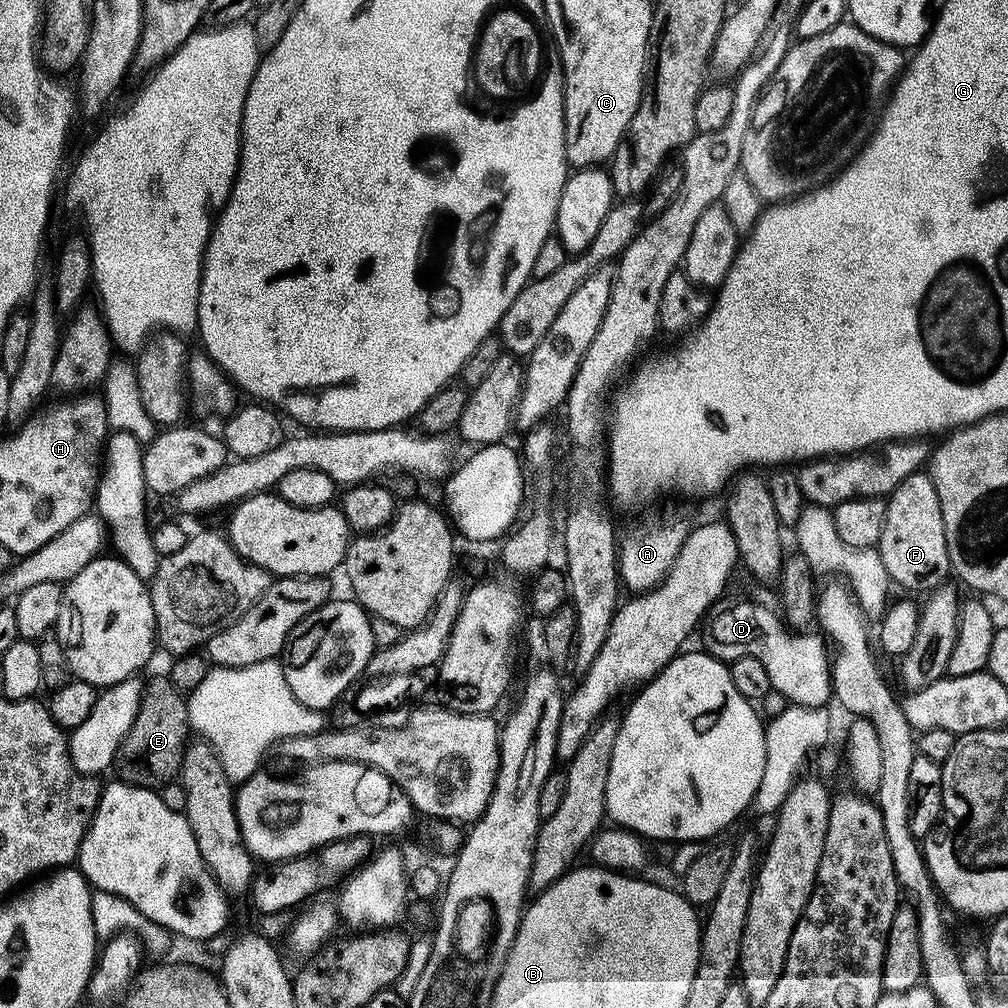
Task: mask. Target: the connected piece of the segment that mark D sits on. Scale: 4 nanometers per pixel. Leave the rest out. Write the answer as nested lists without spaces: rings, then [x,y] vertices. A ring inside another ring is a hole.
[[[744,600],[721,606],[703,623],[700,632],[703,651],[730,664],[745,658],[758,660],[770,677],[773,691],[781,692],[789,705],[822,708],[829,703],[827,700],[833,699],[828,644],[821,633],[794,635],[774,610],[773,613],[762,604]]]

